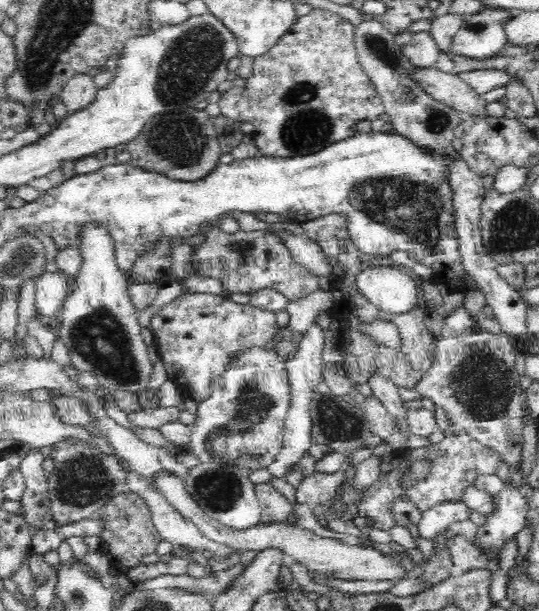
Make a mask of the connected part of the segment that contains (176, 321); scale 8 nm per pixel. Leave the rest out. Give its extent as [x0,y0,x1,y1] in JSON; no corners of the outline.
[150,292,279,403]

